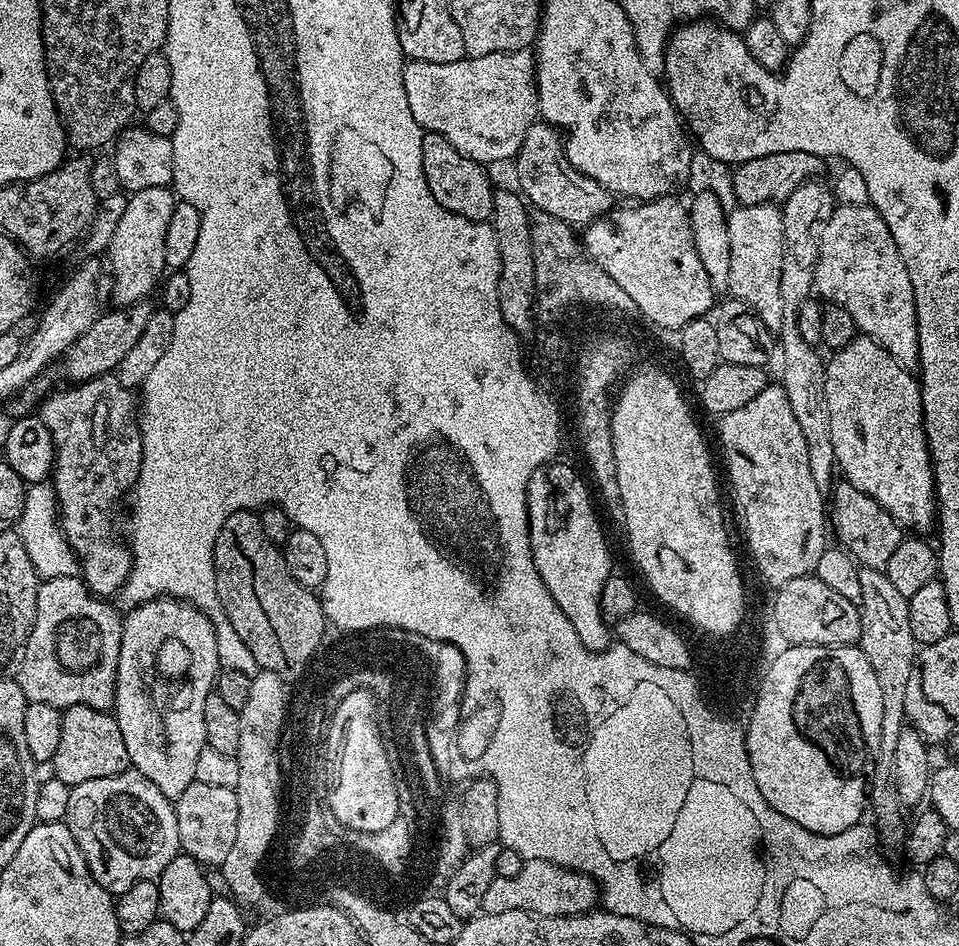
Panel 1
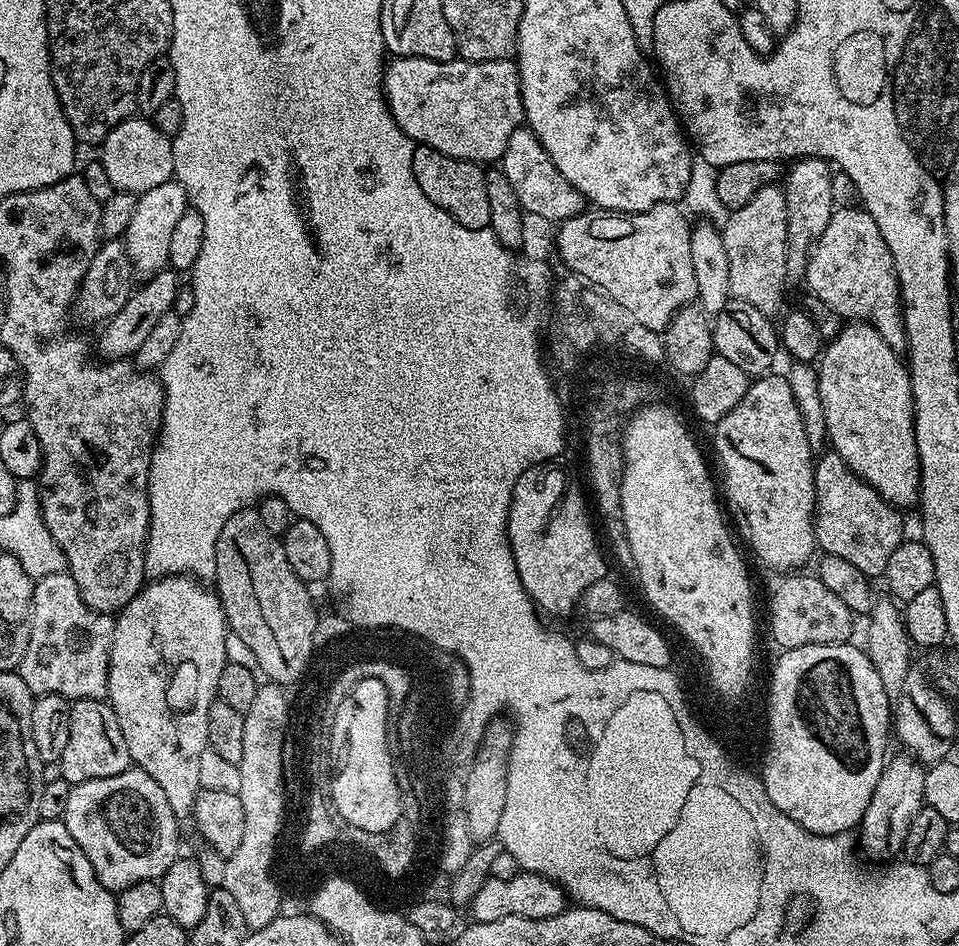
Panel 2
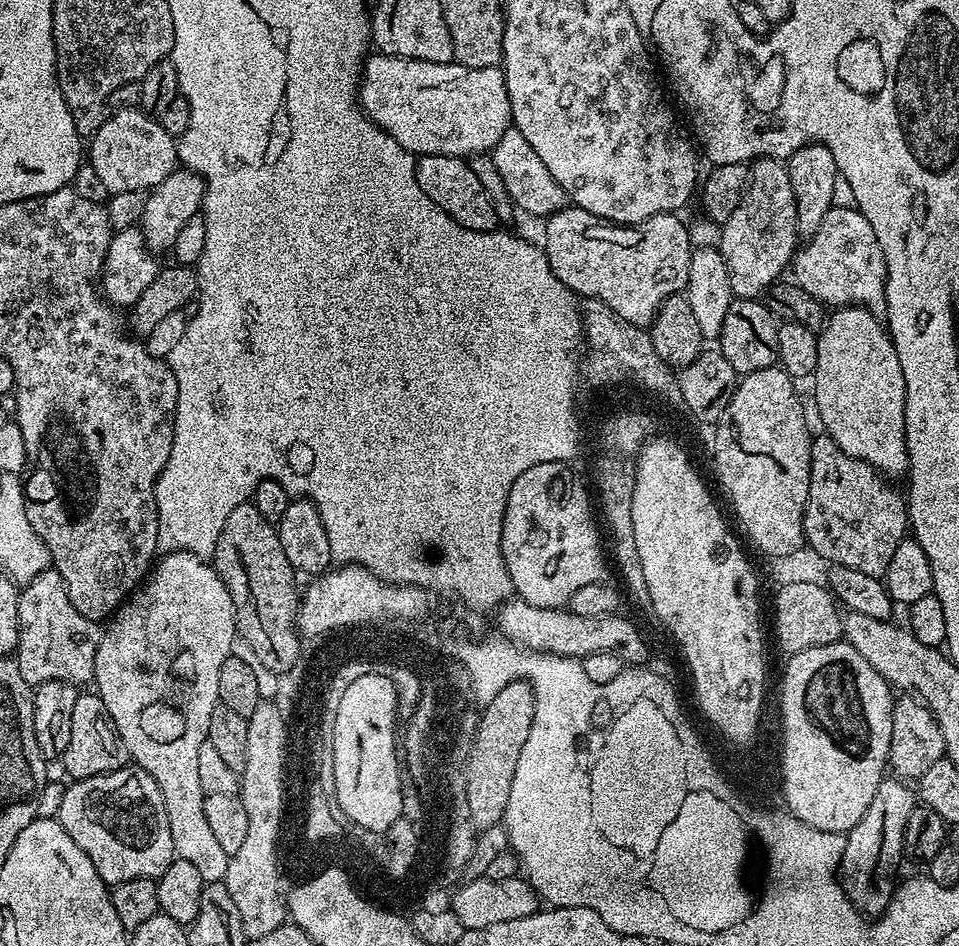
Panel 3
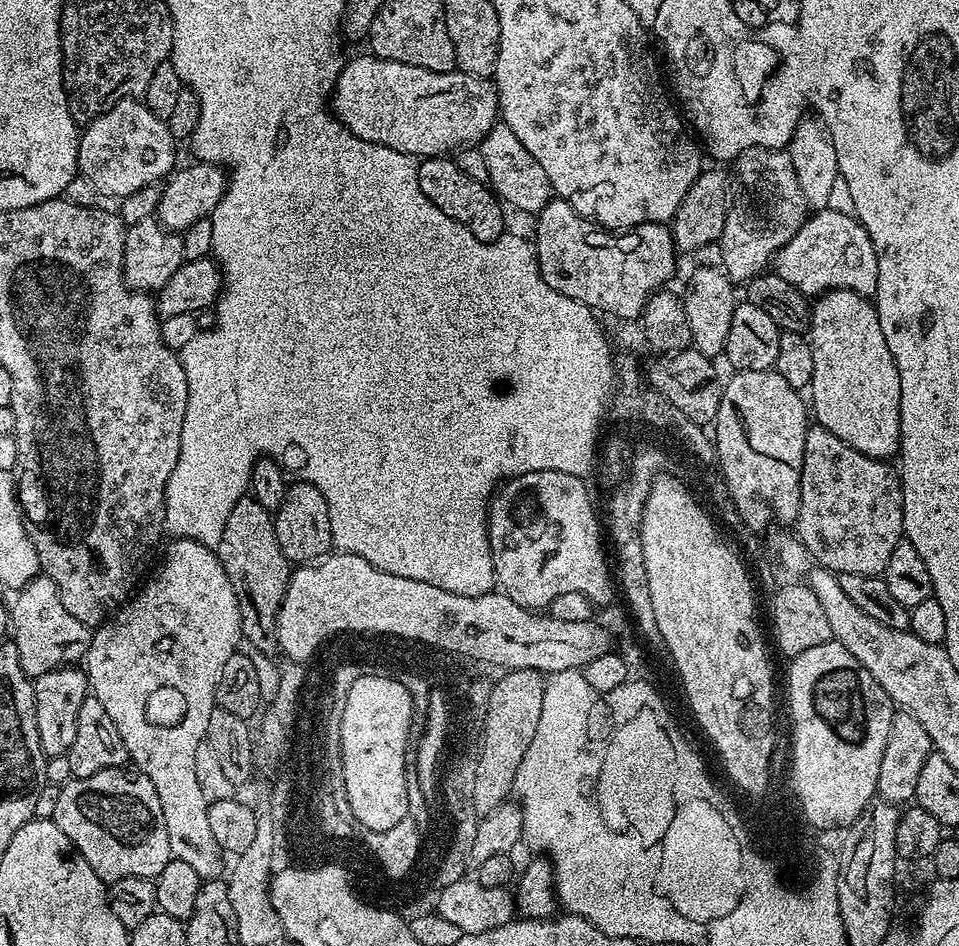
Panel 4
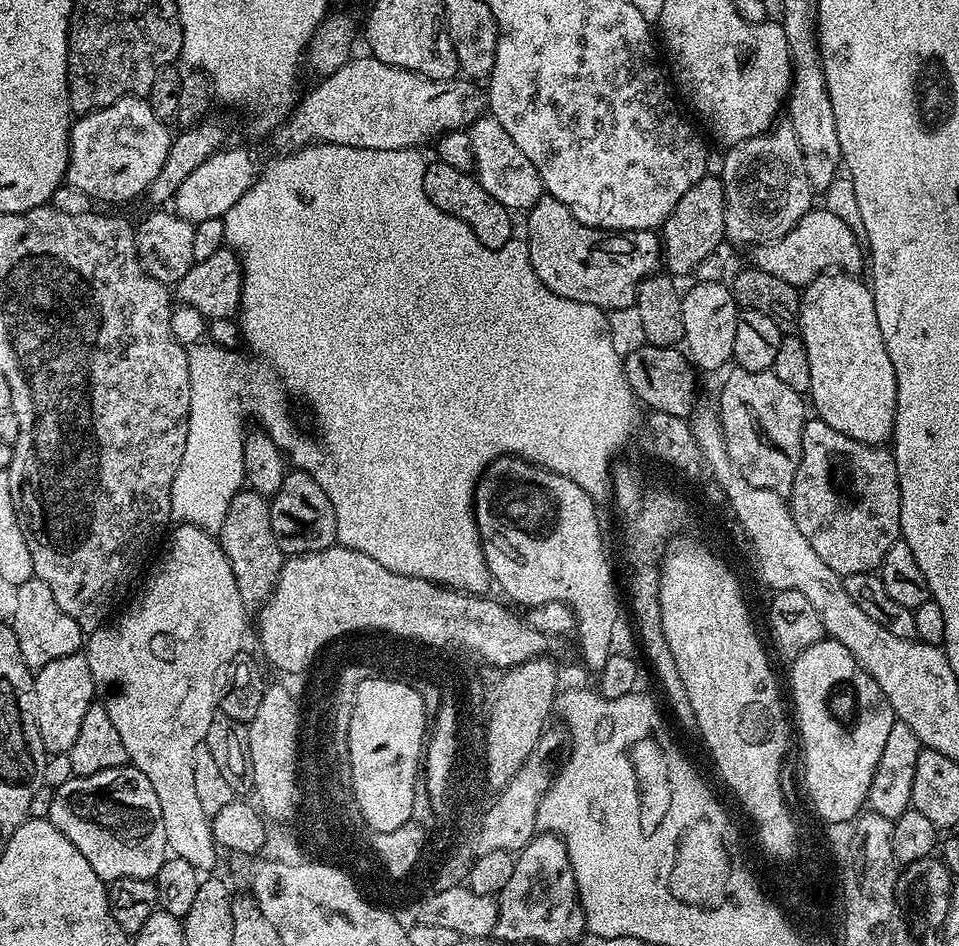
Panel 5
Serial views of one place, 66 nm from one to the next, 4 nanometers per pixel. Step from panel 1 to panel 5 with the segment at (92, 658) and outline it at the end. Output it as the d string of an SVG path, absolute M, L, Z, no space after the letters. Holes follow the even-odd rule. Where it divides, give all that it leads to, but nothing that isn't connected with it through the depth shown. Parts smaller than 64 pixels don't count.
M33 578L15 585L14 592L16 605L12 608L10 623L18 638L18 650L22 650L22 658L29 668L41 668L46 662L54 662L54 658L66 658L66 654L74 654L85 647L84 629L70 618L70 614L62 614L62 606L54 602L54 594L50 594L46 582Z

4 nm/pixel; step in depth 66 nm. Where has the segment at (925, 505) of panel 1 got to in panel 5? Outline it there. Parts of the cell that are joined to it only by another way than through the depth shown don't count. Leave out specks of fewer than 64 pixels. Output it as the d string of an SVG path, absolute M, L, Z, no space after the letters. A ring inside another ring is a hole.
M833 270L825 275L816 277L804 289L800 298L800 330L799 335L806 342L806 354L810 354L810 404L816 407L815 415L825 420L834 430L846 434L850 438L860 440L864 444L883 445L891 441L892 427L896 421L896 379L894 378L894 366L890 362L890 354L886 350L886 342L882 342L882 330L878 330L878 314L874 310L874 298L872 289L852 274L845 274L839 270Z

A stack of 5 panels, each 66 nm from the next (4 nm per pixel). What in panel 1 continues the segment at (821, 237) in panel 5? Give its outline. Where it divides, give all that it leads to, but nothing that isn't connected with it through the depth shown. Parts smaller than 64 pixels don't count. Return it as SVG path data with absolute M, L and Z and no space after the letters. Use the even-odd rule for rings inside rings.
M869 203L837 207L830 222L822 230L818 266L814 270L814 278L815 291L819 299L828 304L841 304L846 314L854 318L857 329L874 342L878 342L878 346L882 346L882 350L886 350L890 358L894 358L894 362L909 370L919 365L914 286L910 286L910 274L906 270L906 262L902 262L902 254L898 254L898 246L894 246L894 238L876 208Z

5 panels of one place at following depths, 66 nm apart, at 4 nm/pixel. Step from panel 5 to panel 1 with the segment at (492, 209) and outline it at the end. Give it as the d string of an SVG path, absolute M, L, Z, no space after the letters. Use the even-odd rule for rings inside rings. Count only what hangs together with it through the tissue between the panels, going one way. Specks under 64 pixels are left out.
M425 132L422 138L422 170L426 174L426 186L430 186L430 194L446 210L458 214L467 220L488 222L492 218L494 206L494 183L488 177L489 169L483 164L466 158L466 154L458 154L446 138L437 132Z

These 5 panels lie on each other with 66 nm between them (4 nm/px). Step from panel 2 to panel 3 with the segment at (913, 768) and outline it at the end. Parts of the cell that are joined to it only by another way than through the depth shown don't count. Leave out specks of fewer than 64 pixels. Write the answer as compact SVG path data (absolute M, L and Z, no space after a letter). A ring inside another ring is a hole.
M885 778L878 786L874 798L870 801L870 806L866 806L866 814L848 831L844 837L844 853L840 859L838 869L838 879L844 886L844 893L848 895L848 901L856 907L857 912L868 918L875 918L884 913L892 900L894 884L888 879L896 872L900 860L904 856L904 835L906 834L906 821L910 814L918 807L918 796L911 783L905 782L899 778Z

